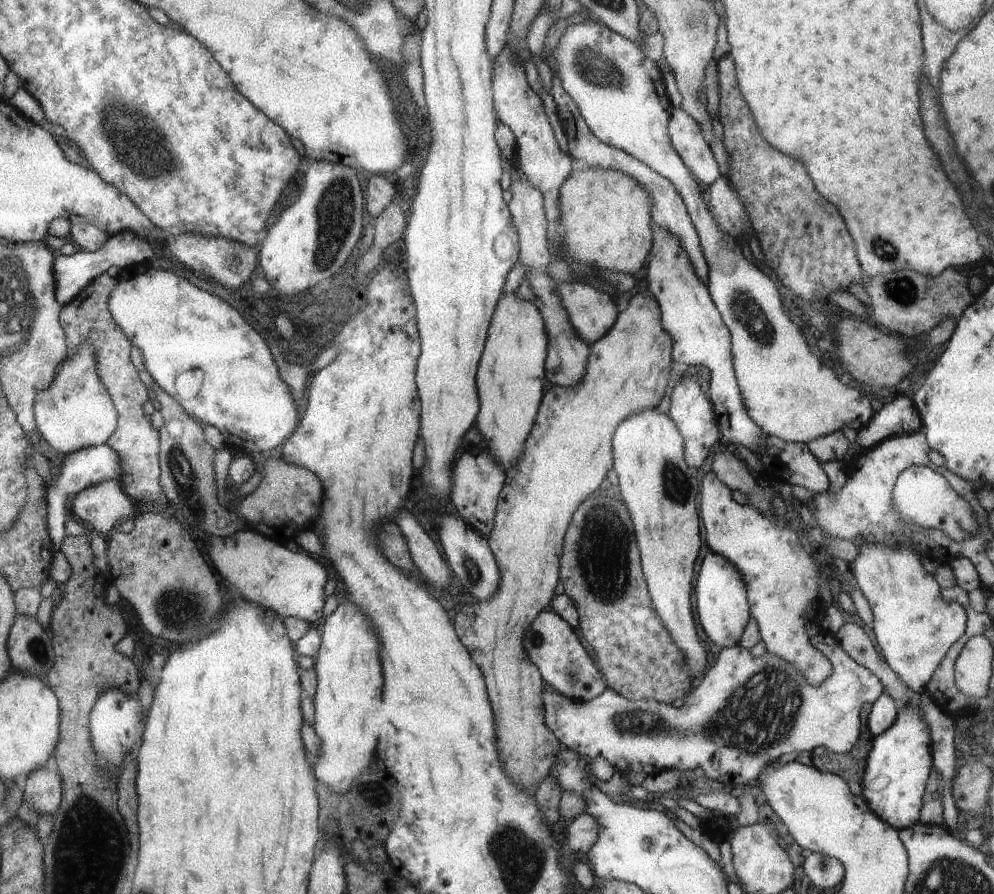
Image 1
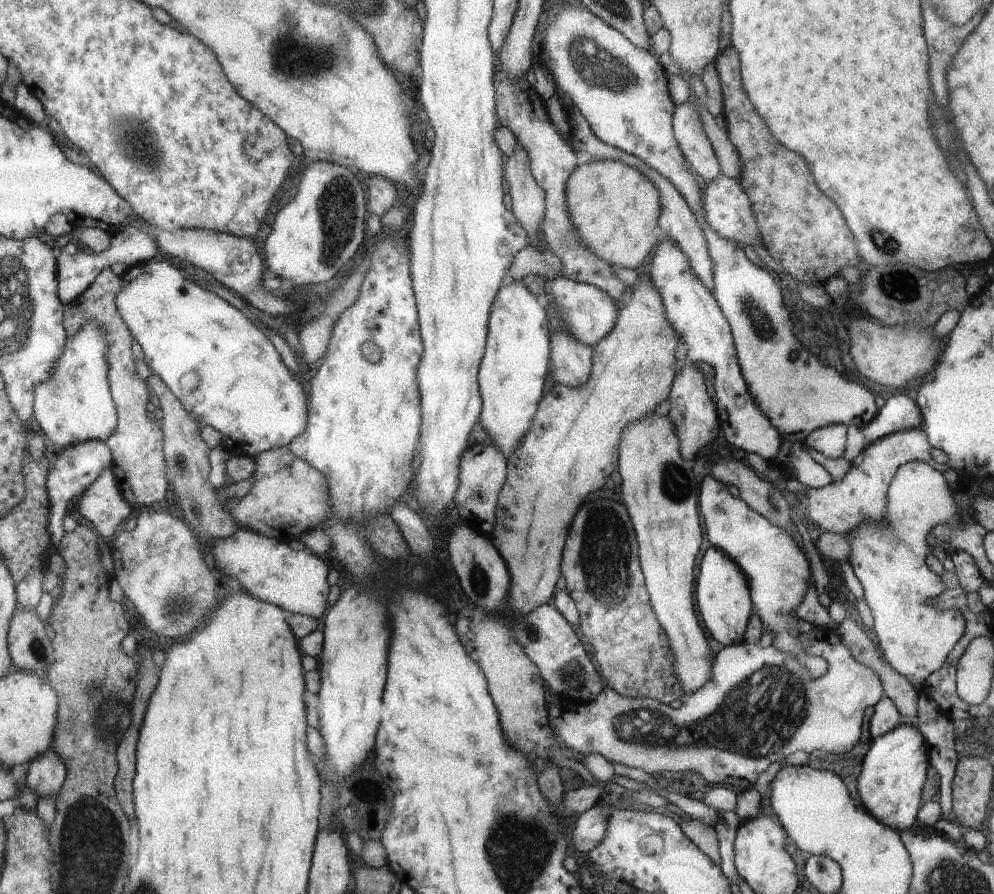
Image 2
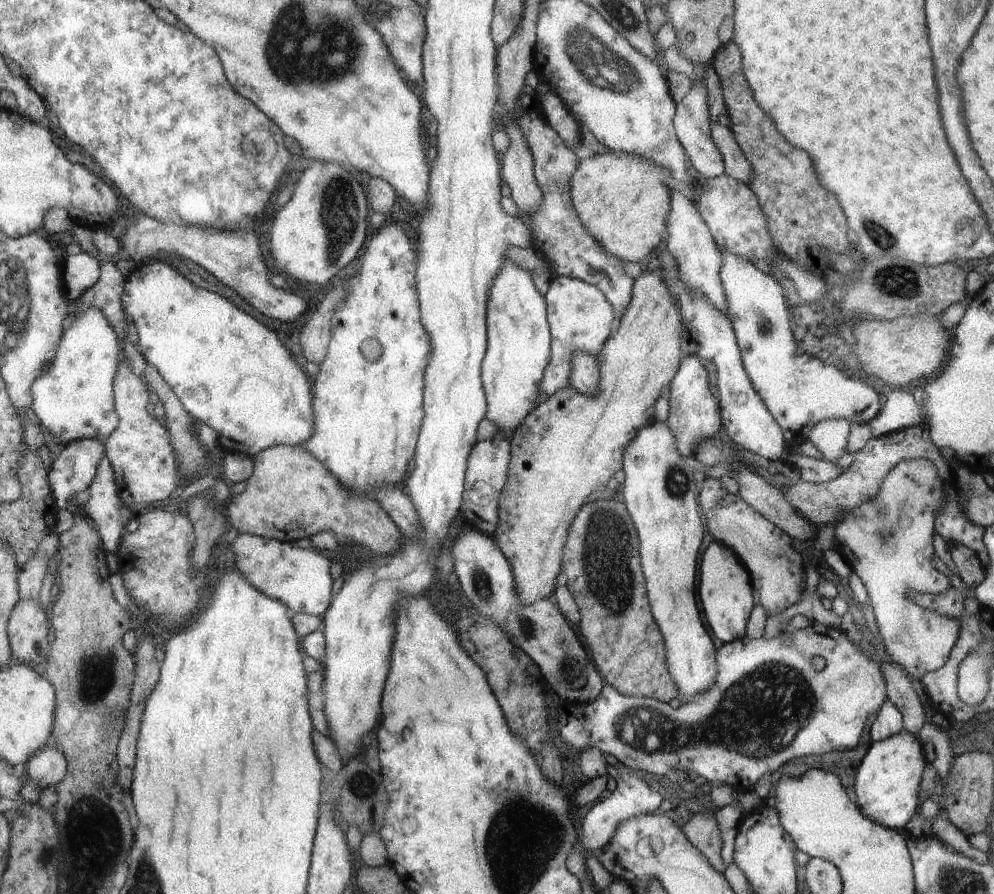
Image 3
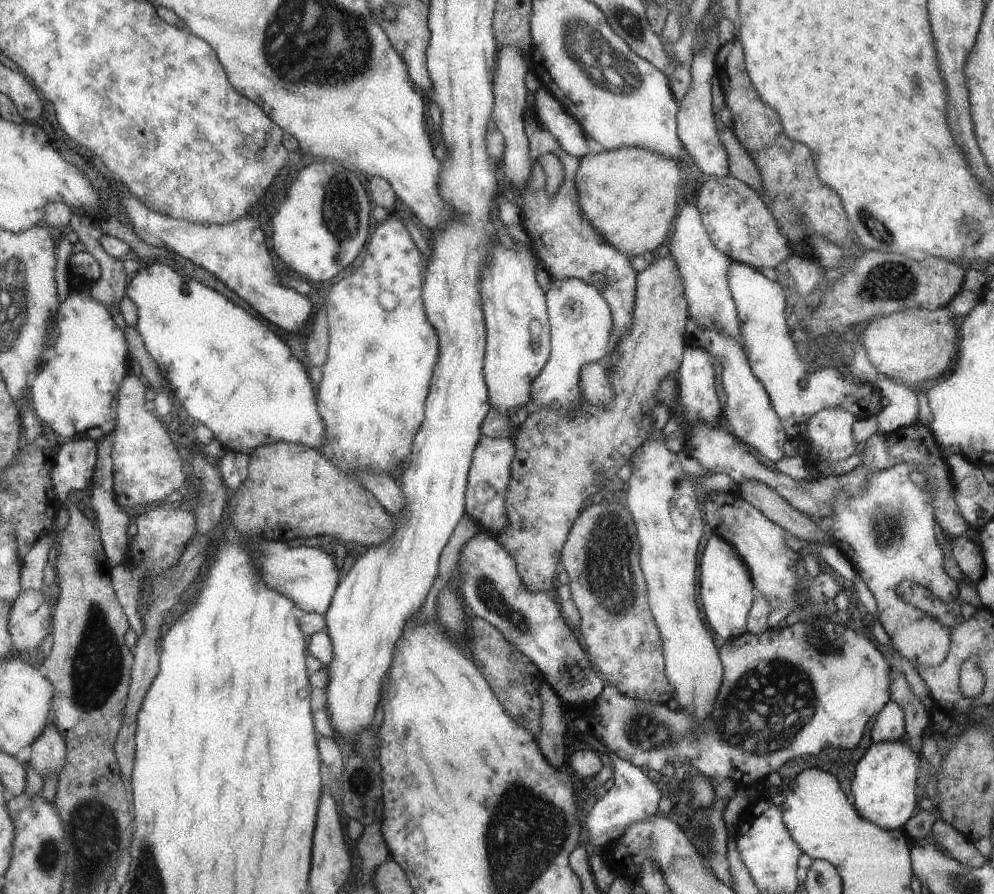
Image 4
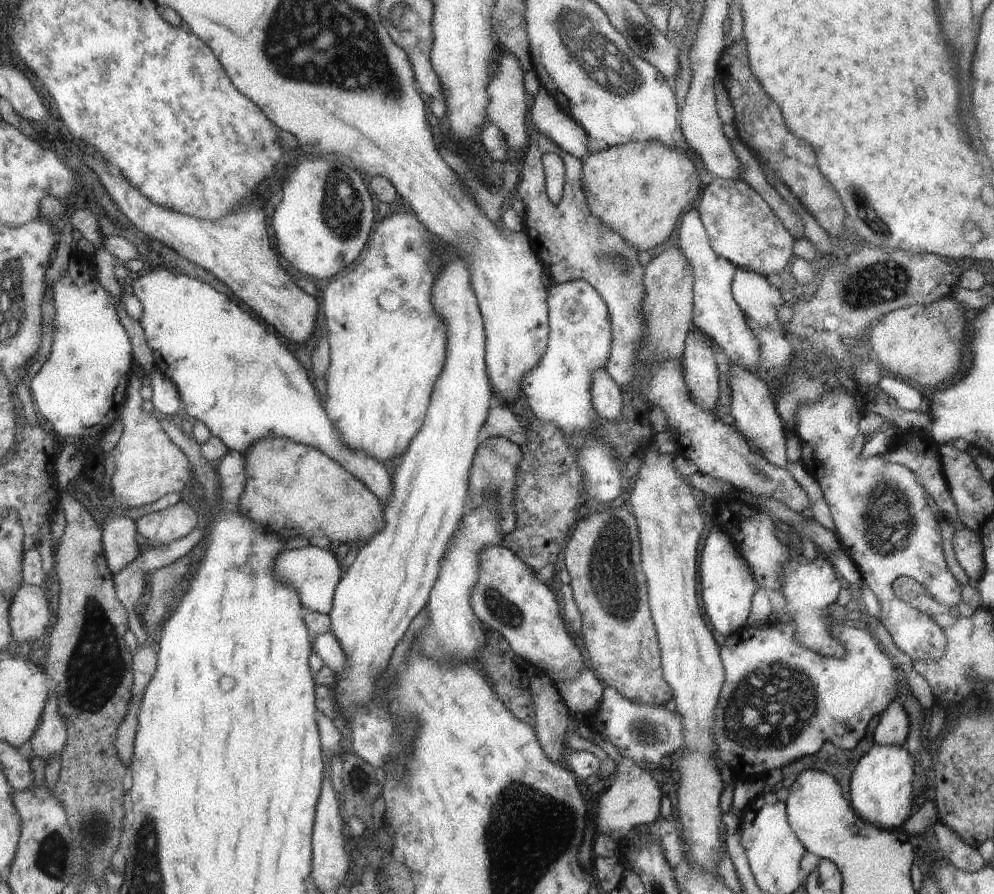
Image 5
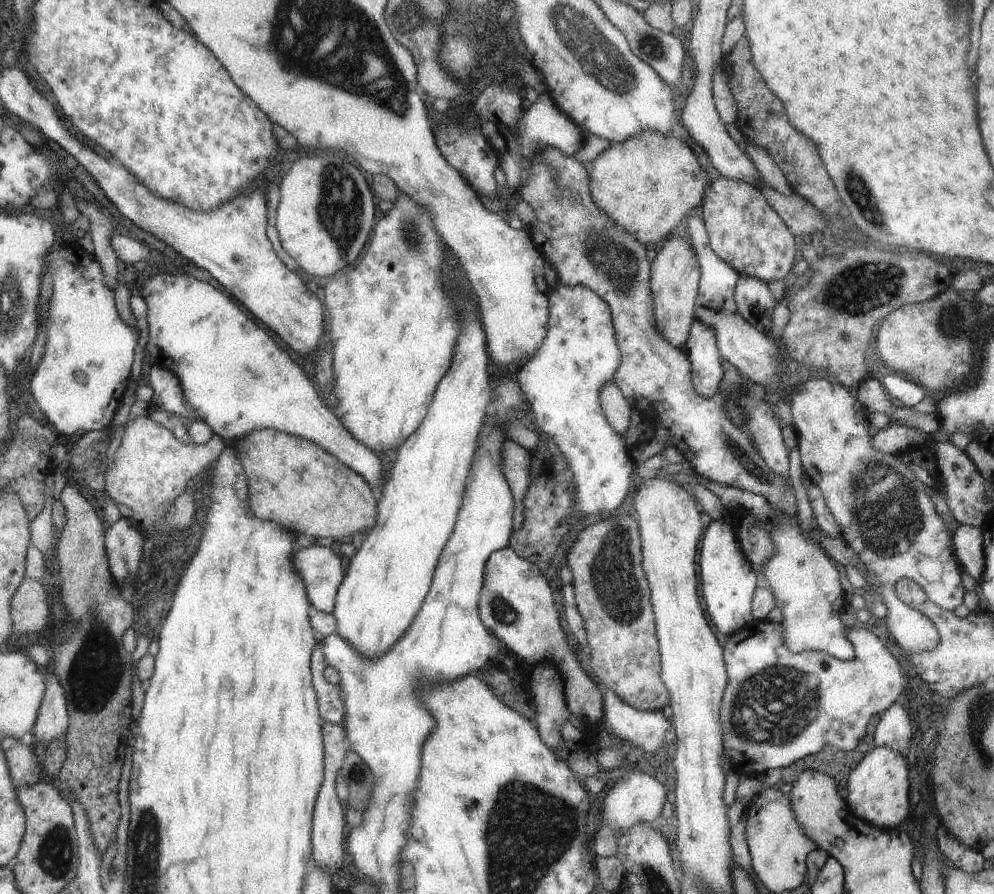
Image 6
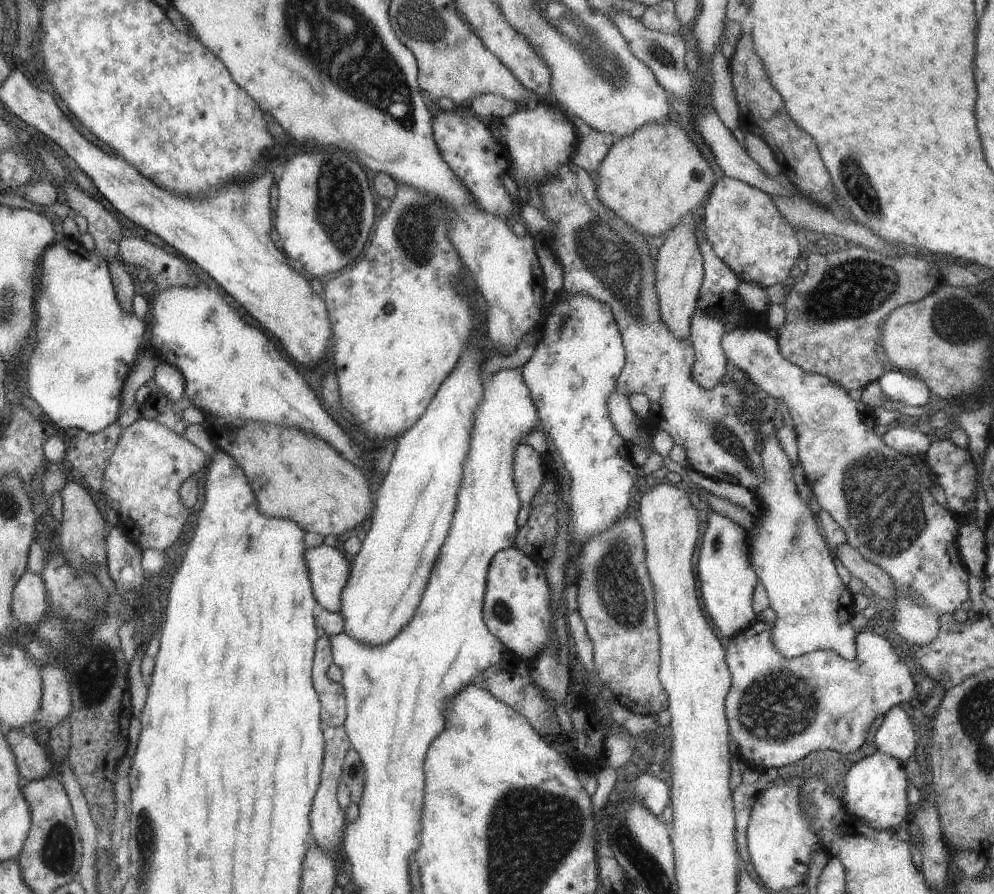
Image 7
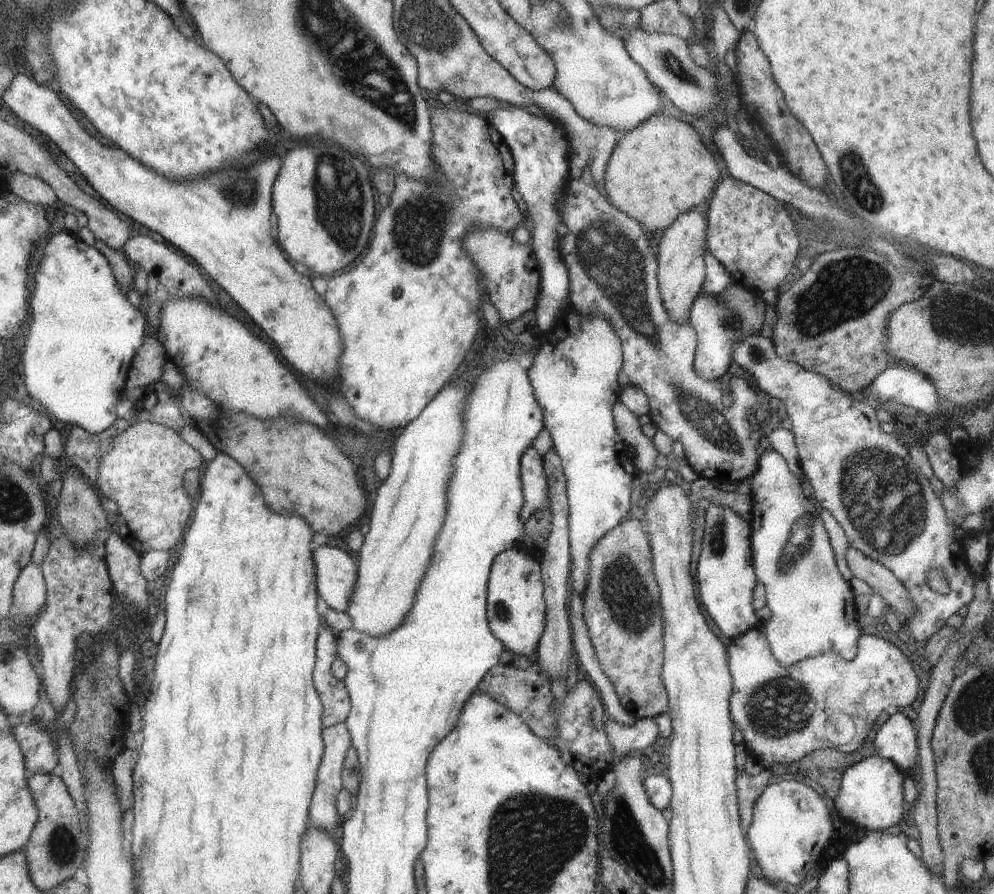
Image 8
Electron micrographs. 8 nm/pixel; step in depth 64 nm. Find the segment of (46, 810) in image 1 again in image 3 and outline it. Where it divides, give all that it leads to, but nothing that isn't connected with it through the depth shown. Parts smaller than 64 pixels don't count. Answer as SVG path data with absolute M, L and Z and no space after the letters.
M53 740L48 746L40 748L26 766L28 771L26 775L32 782L41 789L48 786L56 786L62 782L62 779L68 774L68 764L66 757L56 746Z

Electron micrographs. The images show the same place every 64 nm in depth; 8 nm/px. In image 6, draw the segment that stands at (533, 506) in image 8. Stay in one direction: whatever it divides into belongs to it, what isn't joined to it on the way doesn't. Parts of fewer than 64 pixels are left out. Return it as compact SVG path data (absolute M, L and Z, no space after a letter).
M507 439L502 444L502 472L504 478L512 490L512 498L516 501L515 511L512 516L512 530L520 530L522 528L522 520L524 520L524 512L520 510L526 492L530 488L530 451L522 448L516 442Z

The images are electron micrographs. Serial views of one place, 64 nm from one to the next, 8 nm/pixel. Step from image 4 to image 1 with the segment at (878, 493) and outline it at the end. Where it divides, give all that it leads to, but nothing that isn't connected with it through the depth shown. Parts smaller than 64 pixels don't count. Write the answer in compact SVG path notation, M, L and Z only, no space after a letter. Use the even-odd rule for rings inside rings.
M912 466L898 476L892 490L892 508L900 514L904 522L908 522L908 526L920 530L938 528L958 542L974 536L978 530L978 518L974 518L974 512L968 502L950 488L943 476L928 466ZM866 539L855 542L858 545L858 556L853 561L852 573L860 592L864 594L873 614L874 636L878 647L884 654L885 661L890 665L896 676L919 695L927 693L926 684L940 662L942 662L950 646L958 642L967 626L967 615L958 607L957 602L944 602L941 598L941 587L936 583L934 575L927 572L920 563L918 550L910 548L908 542L900 542L898 546L876 544Z

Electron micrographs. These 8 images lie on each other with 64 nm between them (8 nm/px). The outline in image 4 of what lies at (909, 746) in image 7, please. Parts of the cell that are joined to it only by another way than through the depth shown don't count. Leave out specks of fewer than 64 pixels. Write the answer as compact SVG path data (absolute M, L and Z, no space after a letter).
M888 701L888 704L877 714L876 722L871 730L872 742L894 742L904 738L904 711L896 702Z

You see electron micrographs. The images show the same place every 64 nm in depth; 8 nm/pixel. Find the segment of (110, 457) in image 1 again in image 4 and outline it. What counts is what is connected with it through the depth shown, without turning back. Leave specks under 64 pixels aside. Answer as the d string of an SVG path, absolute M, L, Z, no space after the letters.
M74 439L56 451L50 480L54 494L61 504L64 504L70 491L83 490L90 486L97 452L98 442L86 439Z

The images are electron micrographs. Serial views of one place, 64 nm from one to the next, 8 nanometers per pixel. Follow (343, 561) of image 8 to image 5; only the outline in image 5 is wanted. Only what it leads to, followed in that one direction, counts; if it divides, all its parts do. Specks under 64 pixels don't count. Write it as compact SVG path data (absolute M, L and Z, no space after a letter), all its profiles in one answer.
M309 544L299 549L284 548L278 556L280 556L280 560L276 560L278 562L276 574L282 578L282 584L286 584L298 592L304 608L325 615L330 614L336 587L345 571L341 560L336 556L336 550L333 547L319 548Z

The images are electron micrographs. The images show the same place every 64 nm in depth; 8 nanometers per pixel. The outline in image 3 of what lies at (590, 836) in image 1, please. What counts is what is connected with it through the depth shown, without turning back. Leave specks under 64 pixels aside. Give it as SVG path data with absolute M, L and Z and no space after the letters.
M622 770L620 774L622 780L617 784L617 790L613 793L607 793L604 798L591 806L583 817L580 828L577 828L577 840L588 852L604 848L612 840L616 828L620 824L624 824L626 820L632 820L632 817L640 816L640 814L656 813L656 810L659 810L663 798L657 791L628 770Z

